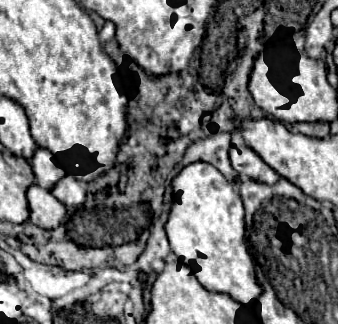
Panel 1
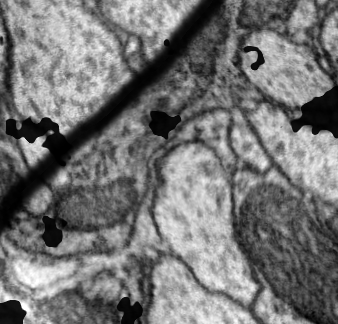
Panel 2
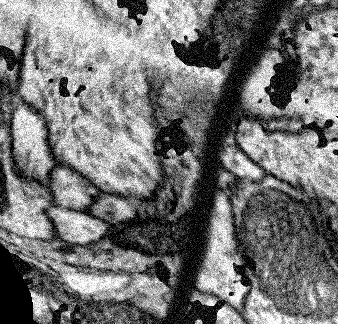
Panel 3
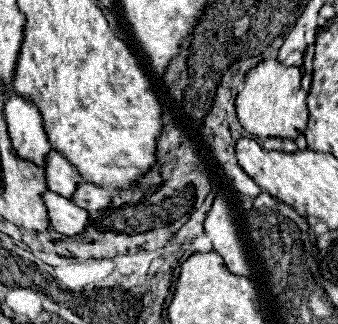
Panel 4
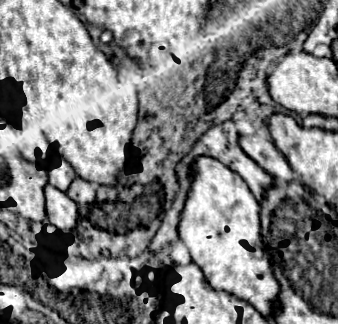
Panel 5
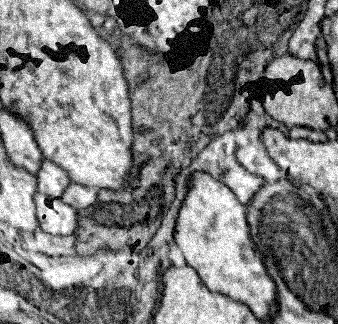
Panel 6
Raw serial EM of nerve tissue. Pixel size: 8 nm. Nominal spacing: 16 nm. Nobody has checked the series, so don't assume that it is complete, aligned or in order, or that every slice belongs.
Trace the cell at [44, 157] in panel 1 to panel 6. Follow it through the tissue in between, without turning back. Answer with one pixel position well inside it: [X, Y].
[53, 179]

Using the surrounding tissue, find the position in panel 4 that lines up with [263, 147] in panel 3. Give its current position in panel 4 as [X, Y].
[260, 165]

